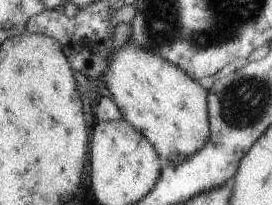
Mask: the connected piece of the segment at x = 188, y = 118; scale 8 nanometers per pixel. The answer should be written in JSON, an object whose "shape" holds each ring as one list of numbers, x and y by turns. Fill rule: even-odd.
{"shape":[[126,43,120,50,111,50,108,53,104,75,111,100,117,105,122,118,150,142,163,167,180,163,182,159,186,159,204,145,209,134,206,90,176,64,162,59,149,50]]}

